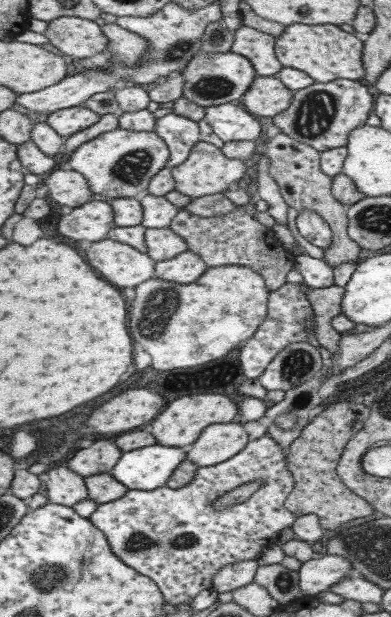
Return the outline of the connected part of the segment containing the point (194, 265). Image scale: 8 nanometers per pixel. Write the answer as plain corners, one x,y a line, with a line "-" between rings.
187,250
170,260
155,263
152,277
165,282
175,282
175,284
191,284
203,274
206,268
198,255

